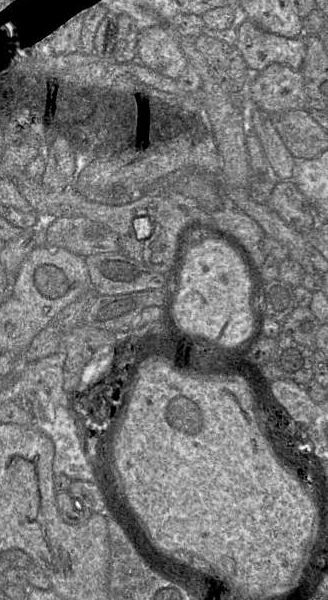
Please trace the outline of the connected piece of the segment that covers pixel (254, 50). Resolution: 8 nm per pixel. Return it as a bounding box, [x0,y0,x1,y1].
[235,19,306,73]

